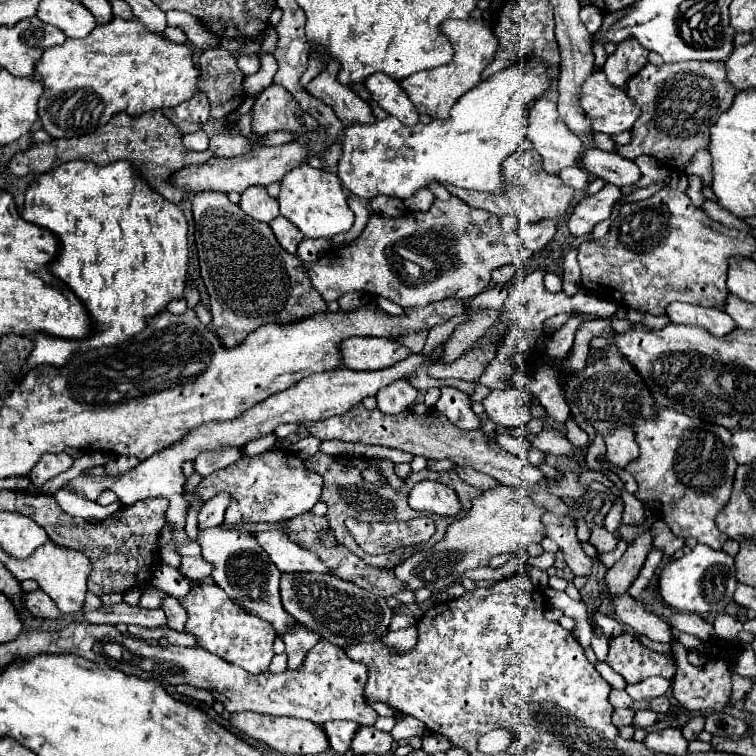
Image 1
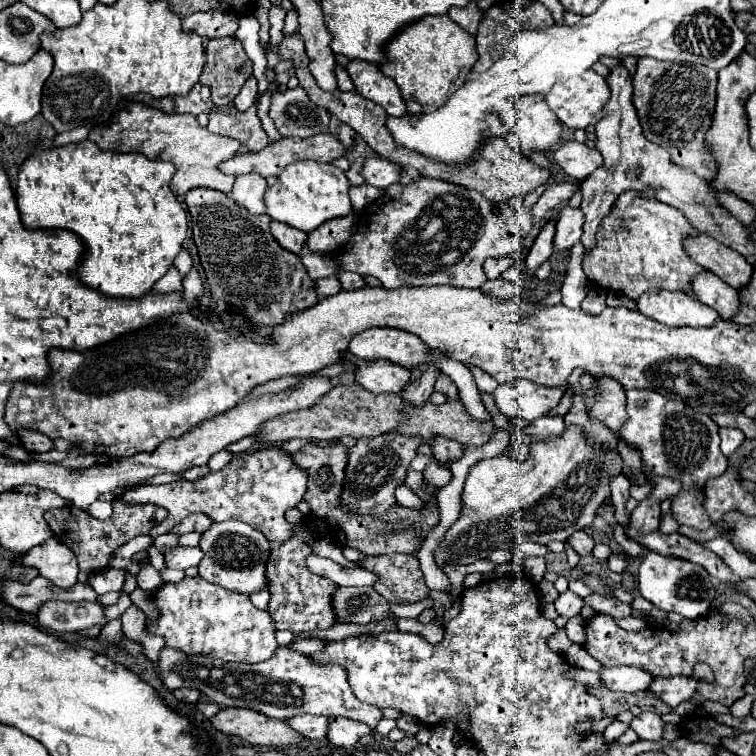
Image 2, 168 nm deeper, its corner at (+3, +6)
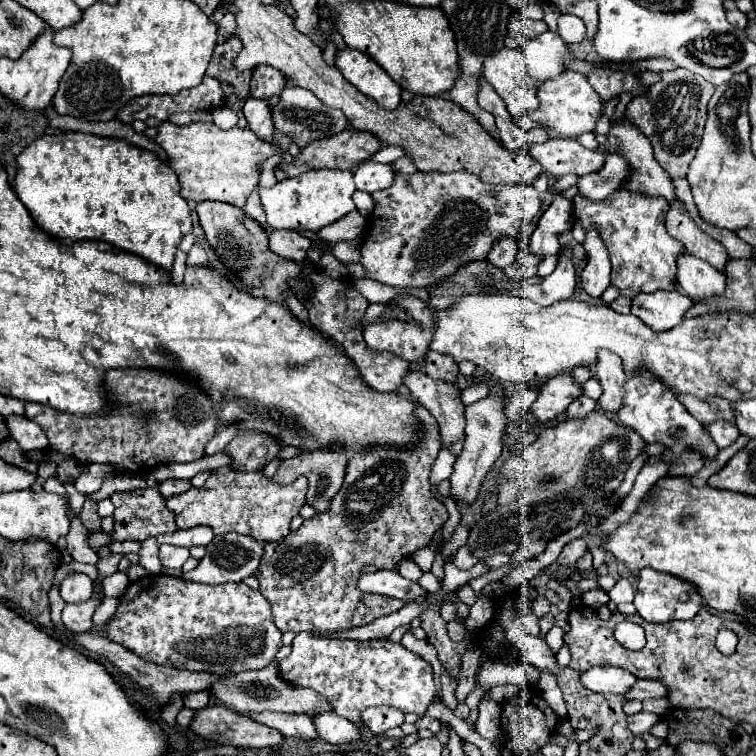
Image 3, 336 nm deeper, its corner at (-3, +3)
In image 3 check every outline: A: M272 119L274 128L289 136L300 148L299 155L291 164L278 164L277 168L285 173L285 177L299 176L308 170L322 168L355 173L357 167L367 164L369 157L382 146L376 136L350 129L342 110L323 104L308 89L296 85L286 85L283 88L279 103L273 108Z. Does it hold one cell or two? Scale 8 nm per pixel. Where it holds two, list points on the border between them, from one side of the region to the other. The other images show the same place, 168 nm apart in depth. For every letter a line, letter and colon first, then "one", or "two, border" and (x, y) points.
A: two, border (348, 127), (328, 137), (315, 139), (300, 148)

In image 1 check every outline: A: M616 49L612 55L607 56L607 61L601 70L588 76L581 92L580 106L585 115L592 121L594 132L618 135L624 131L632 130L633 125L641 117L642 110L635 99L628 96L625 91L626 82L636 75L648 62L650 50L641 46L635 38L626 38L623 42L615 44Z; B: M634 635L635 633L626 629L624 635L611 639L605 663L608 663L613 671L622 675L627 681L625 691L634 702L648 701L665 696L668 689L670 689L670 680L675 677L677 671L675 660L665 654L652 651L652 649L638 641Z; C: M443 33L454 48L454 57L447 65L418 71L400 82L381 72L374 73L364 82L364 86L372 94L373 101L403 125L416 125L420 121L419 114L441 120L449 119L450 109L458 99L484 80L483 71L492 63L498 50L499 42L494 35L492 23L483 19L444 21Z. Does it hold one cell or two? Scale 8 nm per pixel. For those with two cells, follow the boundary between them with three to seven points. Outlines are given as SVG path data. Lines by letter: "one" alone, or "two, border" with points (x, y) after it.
A: two, border (600, 70), (610, 82), (624, 88)
B: two, border (669, 680), (664, 676), (649, 675), (638, 682), (627, 684)
C: two, border (399, 82), (399, 86), (407, 94), (418, 114)

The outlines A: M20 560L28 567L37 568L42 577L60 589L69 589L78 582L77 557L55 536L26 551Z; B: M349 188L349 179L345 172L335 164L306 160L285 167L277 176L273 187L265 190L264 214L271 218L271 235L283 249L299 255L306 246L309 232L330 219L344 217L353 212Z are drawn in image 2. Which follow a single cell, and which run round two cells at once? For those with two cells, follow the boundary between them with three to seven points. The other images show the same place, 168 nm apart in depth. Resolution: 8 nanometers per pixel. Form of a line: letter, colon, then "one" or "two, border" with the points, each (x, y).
A: one
B: two, border (271, 220), (279, 220), (307, 233)

